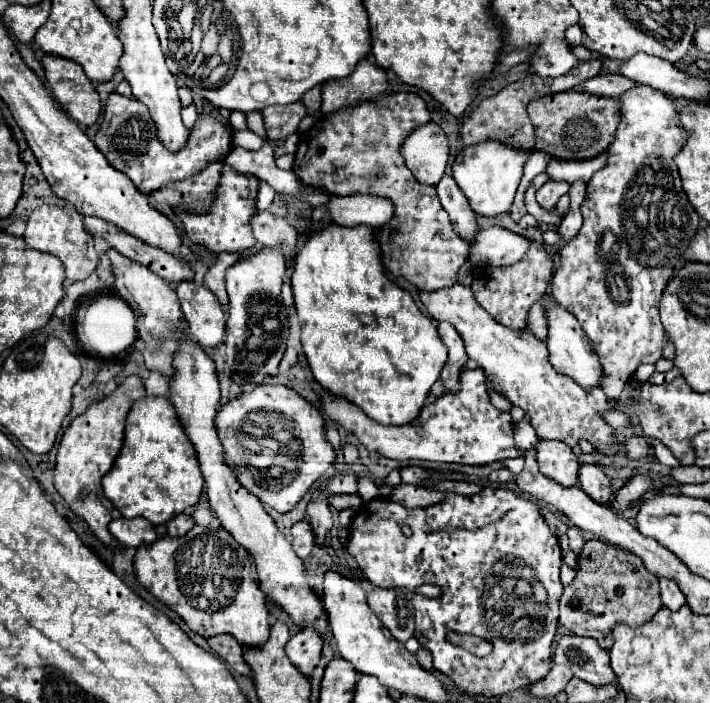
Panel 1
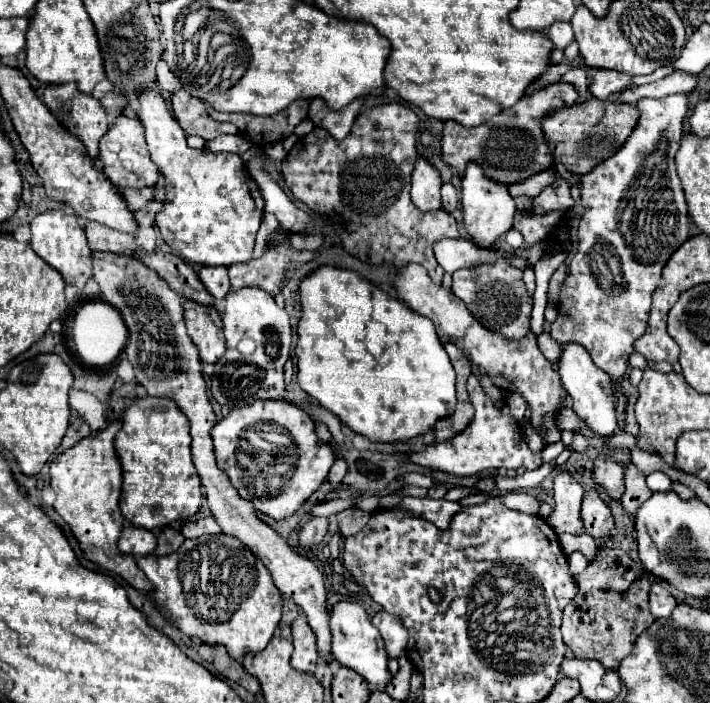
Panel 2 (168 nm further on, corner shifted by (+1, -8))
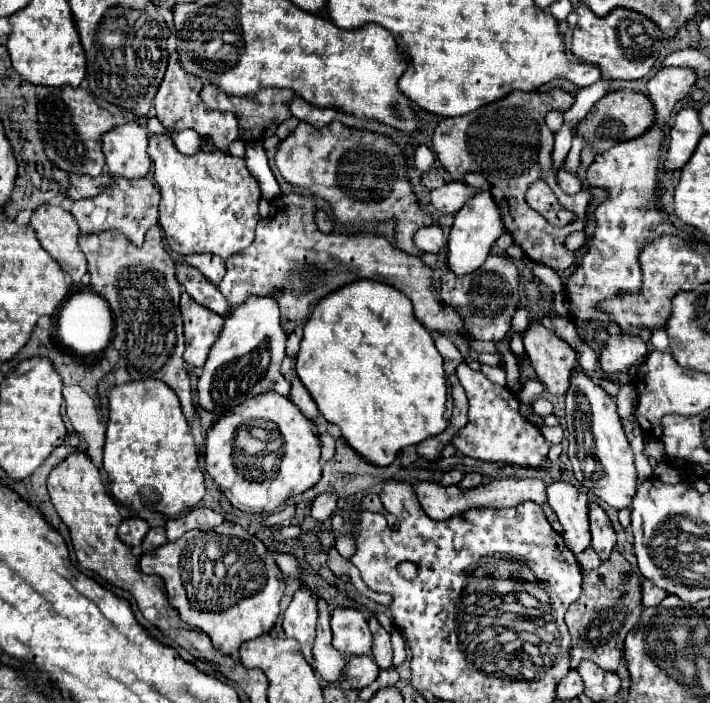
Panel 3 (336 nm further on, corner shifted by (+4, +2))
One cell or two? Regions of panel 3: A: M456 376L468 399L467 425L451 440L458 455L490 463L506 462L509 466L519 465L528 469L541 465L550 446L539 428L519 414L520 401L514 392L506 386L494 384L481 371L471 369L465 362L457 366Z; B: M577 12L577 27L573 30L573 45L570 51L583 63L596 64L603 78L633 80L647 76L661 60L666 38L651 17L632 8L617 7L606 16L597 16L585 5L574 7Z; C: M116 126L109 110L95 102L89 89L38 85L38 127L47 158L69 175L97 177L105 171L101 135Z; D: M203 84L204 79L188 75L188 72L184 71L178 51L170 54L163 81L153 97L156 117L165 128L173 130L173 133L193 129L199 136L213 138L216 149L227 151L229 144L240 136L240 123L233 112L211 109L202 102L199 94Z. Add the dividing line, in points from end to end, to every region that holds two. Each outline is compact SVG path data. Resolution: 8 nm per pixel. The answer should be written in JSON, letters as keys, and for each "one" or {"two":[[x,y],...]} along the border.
{"A":"one","B":"one","C":"one","D":"one"}

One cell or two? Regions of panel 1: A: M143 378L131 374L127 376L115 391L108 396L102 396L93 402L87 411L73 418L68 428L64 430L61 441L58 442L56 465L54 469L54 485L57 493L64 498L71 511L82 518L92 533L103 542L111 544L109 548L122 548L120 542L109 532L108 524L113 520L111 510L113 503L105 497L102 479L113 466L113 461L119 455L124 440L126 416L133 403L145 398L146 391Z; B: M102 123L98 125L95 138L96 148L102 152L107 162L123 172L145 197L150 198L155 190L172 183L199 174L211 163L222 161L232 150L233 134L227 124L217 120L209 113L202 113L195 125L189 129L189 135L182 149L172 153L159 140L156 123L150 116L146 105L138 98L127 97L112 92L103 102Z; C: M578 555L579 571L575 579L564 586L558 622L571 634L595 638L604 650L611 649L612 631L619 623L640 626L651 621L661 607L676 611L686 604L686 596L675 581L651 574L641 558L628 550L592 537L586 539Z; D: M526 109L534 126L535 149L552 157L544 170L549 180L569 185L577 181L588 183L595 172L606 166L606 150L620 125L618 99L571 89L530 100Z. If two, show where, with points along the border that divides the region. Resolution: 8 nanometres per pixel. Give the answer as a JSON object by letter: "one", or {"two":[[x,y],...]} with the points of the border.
{"A":"one","B":"one","C":{"two":[[658,577],[659,596],[663,606]]},"D":{"two":[[605,151],[586,159],[559,159],[552,157]]}}

